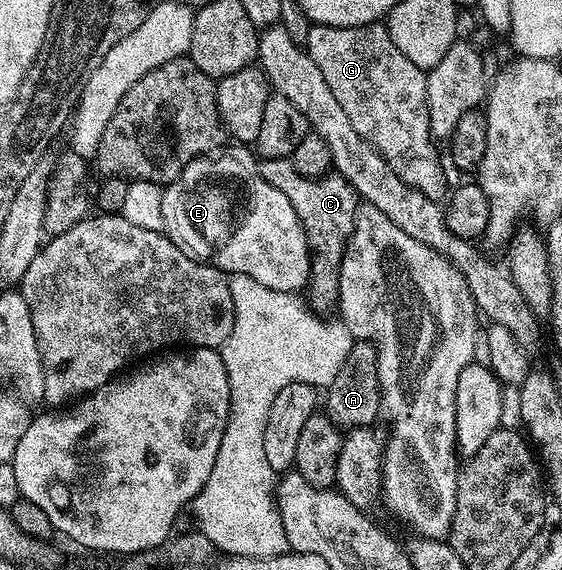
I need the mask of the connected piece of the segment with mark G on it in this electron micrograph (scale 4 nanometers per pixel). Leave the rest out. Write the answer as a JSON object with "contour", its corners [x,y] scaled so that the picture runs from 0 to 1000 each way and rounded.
{"contour":[[[681,39],[653,40],[635,47],[582,47],[564,40],[550,51],[544,88],[548,98],[566,114],[566,121],[573,121],[573,135],[580,142],[587,163],[594,163],[601,184],[609,184],[609,198],[616,198],[616,205],[623,205],[623,219],[630,219],[630,226],[637,226],[637,233],[644,233],[644,240],[651,247],[658,247],[658,254],[683,277],[687,289],[694,289],[694,296],[701,296],[701,304],[708,304],[708,311],[715,311],[715,318],[722,325],[744,332],[758,346],[778,353],[788,351],[794,342],[794,328],[790,335],[790,293],[783,288],[783,272],[776,267],[778,253],[765,233],[765,205],[762,204],[762,186],[758,184],[758,142],[762,133],[756,119],[737,114],[737,107],[730,107],[730,100],[722,100],[722,93],[715,93],[715,86],[708,86],[708,79],[701,79],[701,72],[694,72],[694,58],[689,46]]]}

